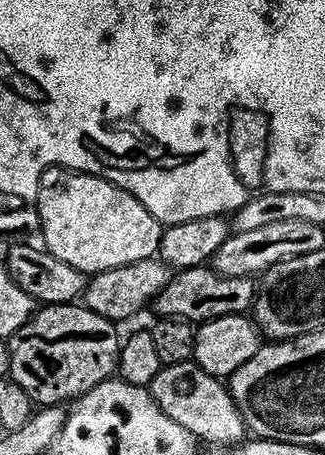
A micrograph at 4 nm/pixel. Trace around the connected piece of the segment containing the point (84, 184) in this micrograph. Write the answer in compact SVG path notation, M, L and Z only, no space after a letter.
M58 167L43 172L40 178L43 186L58 185L58 190L51 197L43 196L40 201L42 233L46 236L45 248L56 259L71 265L79 274L97 275L107 273L110 269L148 261L157 258L162 248L164 225L148 208L147 202L121 184L113 185L110 181L101 181L102 179L98 175L79 175Z

